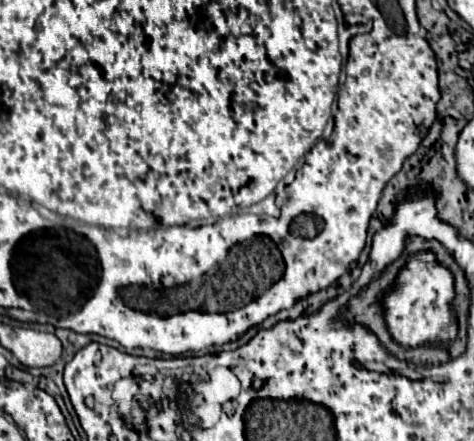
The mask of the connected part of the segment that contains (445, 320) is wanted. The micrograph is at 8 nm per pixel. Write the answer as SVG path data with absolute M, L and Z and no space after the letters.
M431 252L415 254L399 272L397 288L381 296L385 308L385 322L393 338L403 346L421 344L449 344L457 336L457 322L453 322L449 302L453 300L453 276L447 268L439 266Z

